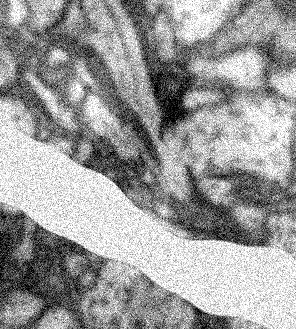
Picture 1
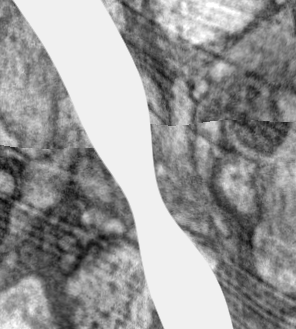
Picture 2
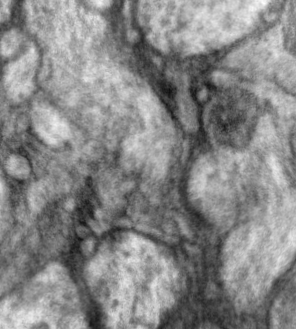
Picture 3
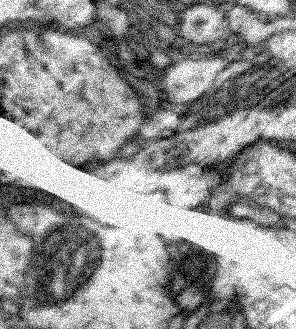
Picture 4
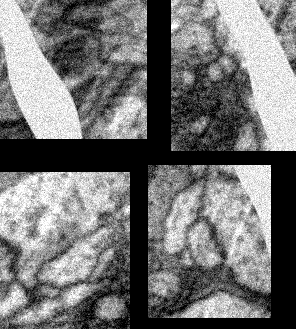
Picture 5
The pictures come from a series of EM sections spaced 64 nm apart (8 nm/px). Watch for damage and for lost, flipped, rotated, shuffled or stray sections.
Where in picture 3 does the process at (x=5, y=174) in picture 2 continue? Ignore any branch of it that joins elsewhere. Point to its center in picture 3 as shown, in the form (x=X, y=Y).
(x=18, y=168)

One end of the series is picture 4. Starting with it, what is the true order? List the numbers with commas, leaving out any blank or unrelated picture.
4, 1, 5, 3, 2

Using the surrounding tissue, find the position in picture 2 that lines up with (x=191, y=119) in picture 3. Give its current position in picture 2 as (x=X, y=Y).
(x=184, y=115)

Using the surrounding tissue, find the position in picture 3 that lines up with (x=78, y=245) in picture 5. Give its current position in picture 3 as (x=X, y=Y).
(x=81, y=135)

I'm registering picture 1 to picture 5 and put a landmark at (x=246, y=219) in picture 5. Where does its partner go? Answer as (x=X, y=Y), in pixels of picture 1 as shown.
(x=244, y=151)

